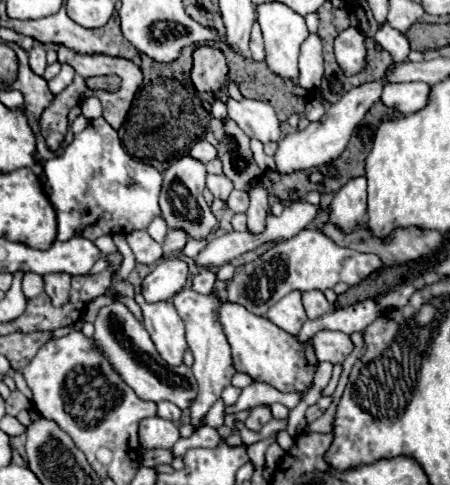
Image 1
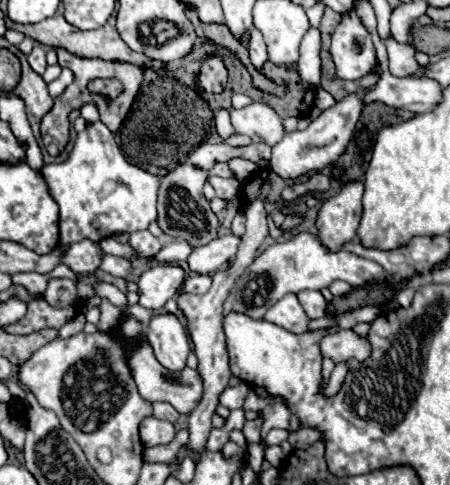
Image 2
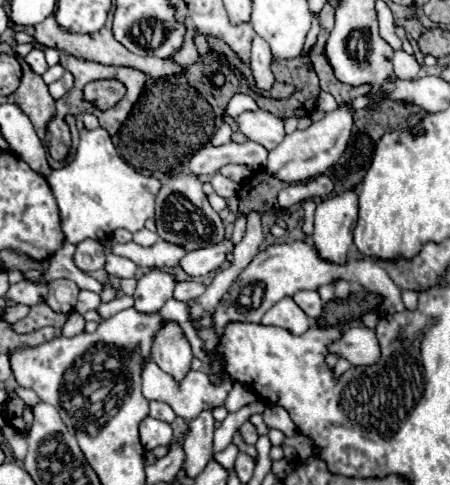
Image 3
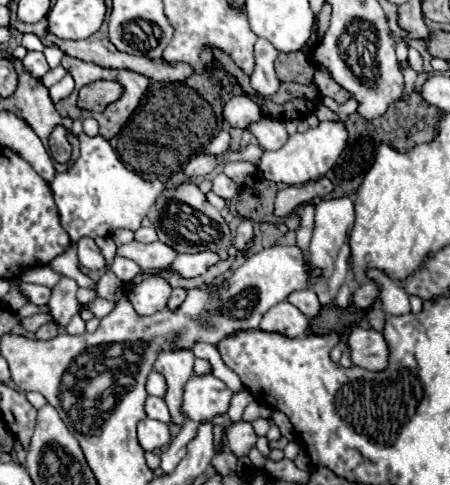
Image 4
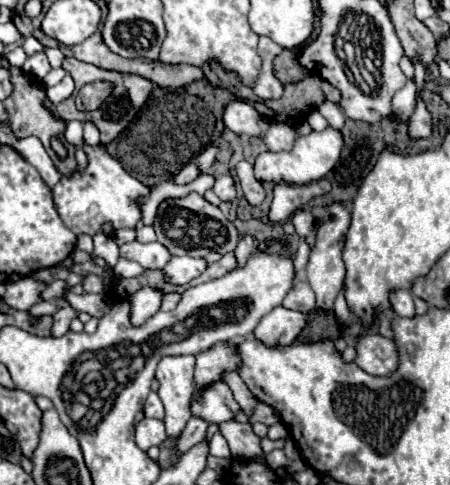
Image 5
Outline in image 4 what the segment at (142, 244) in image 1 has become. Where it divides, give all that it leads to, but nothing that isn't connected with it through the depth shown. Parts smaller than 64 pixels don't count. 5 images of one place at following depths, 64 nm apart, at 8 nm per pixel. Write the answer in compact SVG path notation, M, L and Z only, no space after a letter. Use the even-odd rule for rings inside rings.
M138 228L138 230L134 232L134 238L136 238L138 242L144 242L144 244L150 244L150 242L156 242L156 240L158 240L154 228Z

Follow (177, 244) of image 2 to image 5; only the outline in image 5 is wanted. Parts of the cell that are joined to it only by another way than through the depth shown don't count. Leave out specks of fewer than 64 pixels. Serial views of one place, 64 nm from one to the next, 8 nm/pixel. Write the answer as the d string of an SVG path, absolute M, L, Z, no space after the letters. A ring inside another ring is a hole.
M138 240L120 246L120 256L136 260L142 268L164 268L164 264L168 264L168 260L172 258L172 254L168 252L168 248L164 248L164 244L160 242L142 244Z

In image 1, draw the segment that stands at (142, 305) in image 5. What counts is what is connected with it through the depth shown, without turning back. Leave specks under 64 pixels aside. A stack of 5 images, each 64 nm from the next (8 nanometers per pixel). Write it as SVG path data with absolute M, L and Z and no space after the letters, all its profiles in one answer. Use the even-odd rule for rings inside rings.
M170 228L162 248L164 256L156 264L156 268L142 282L142 296L148 302L170 300L176 292L180 292L188 280L188 264L184 262L182 250L188 242L188 234L182 228Z

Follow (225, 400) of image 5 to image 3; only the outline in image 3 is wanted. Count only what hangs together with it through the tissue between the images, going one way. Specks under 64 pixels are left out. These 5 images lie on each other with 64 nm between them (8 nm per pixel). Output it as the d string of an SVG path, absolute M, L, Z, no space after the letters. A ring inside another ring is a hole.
M146 360L144 362L144 368L142 368L142 394L144 394L144 398L146 400L162 400L162 402L170 404L172 410L178 416L182 416L184 420L196 418L206 408L222 406L224 404L224 398L226 398L226 394L230 392L232 386L232 382L224 382L224 384L218 384L218 386L210 384L208 374L202 372L202 370L200 372L190 370L188 376L182 382L176 382L176 380L172 380L172 376L168 376L164 370L160 370L154 360Z

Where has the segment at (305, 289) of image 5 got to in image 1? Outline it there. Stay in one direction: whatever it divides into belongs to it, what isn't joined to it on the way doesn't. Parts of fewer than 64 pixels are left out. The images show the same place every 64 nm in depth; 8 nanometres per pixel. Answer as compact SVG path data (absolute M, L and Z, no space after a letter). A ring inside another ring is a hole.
M312 290L312 292L304 292L302 294L302 302L306 308L306 314L310 320L316 320L320 316L324 316L326 312L332 310L332 306L328 304L328 300L324 298L324 294L320 290Z

